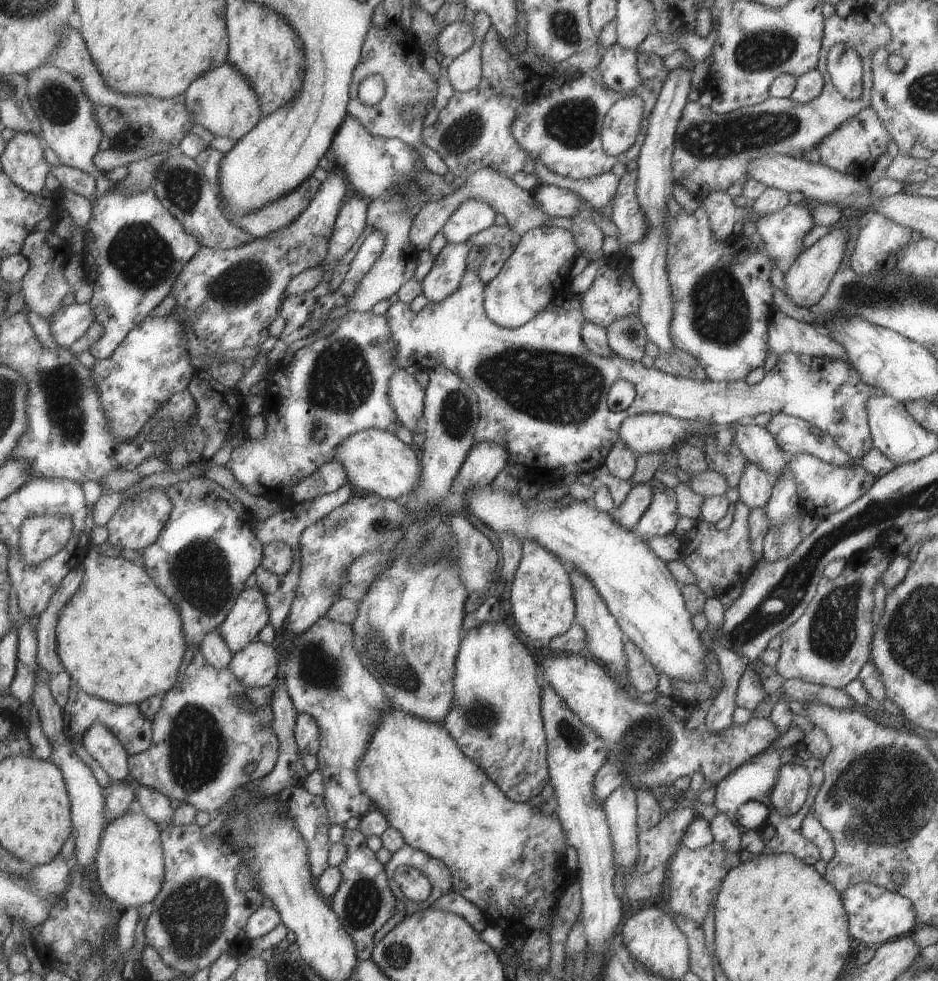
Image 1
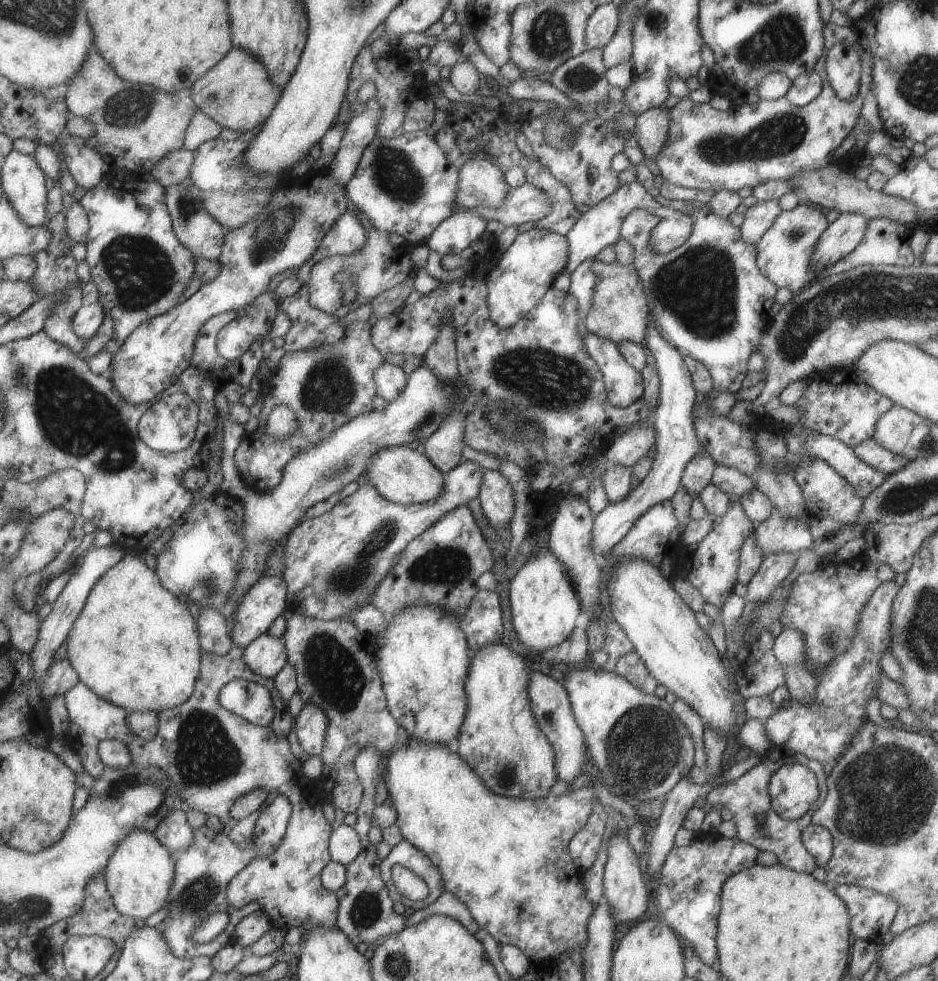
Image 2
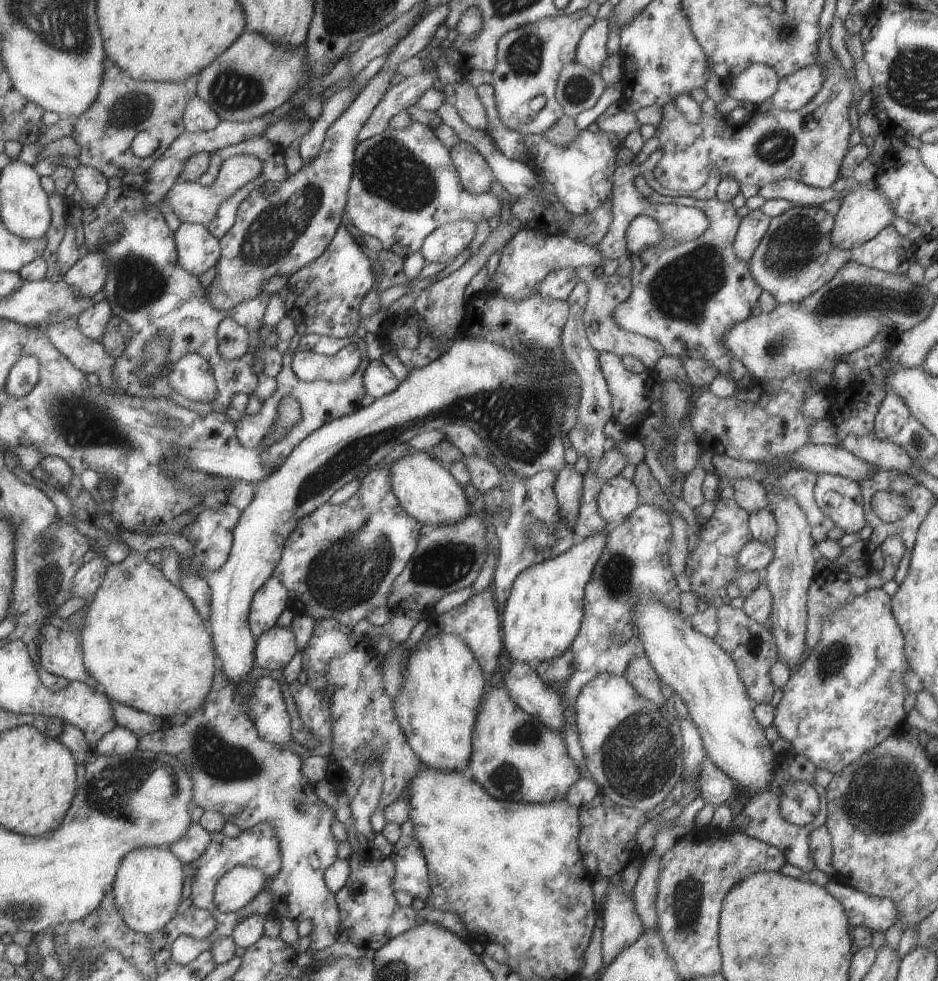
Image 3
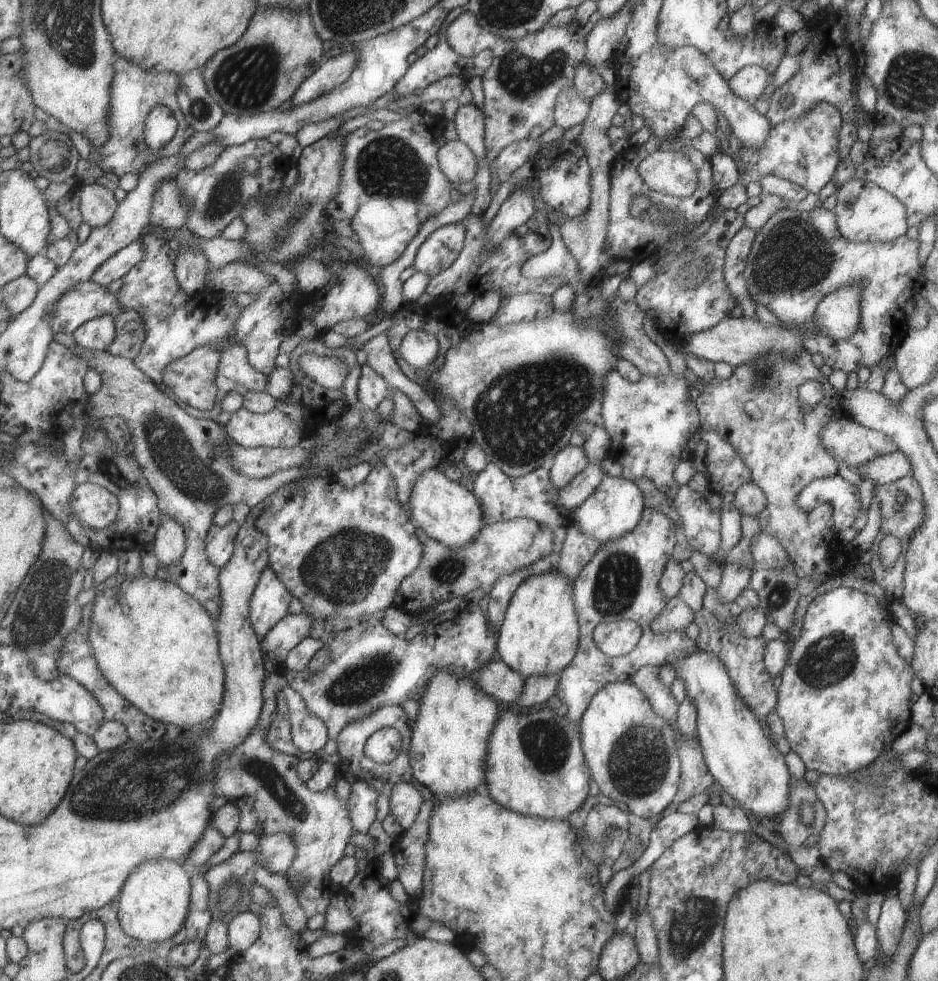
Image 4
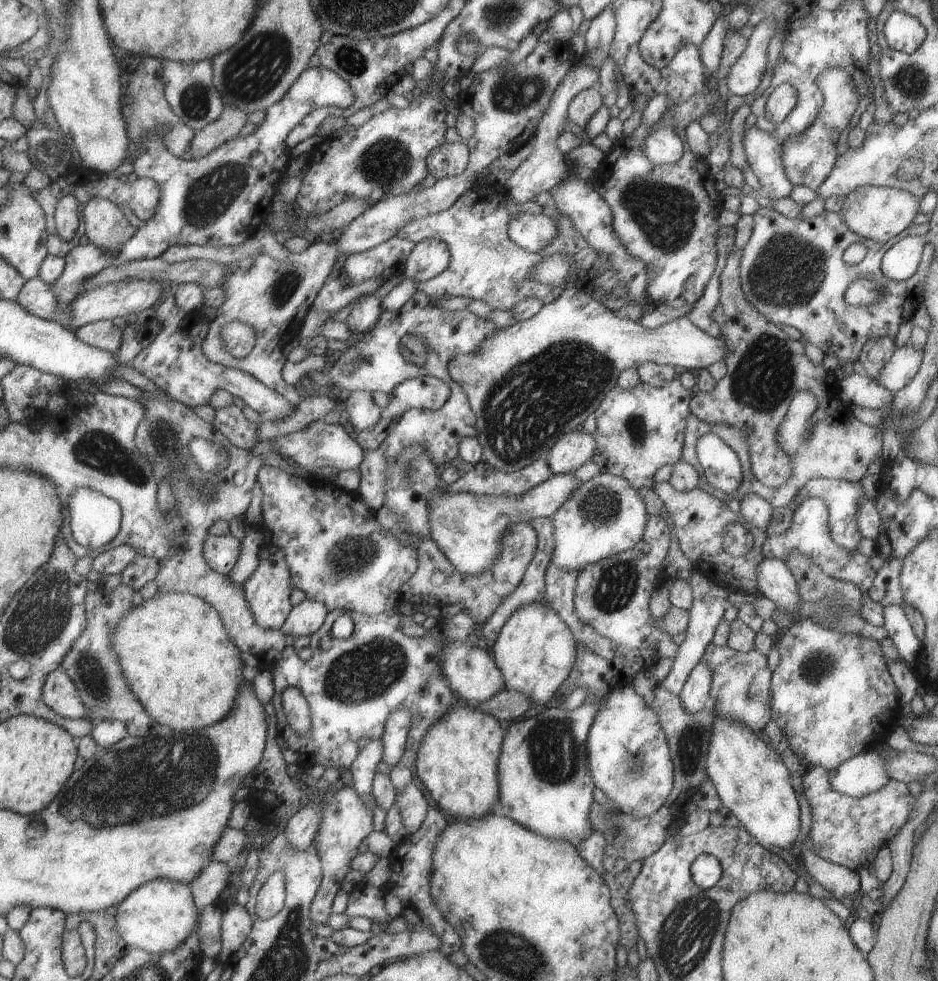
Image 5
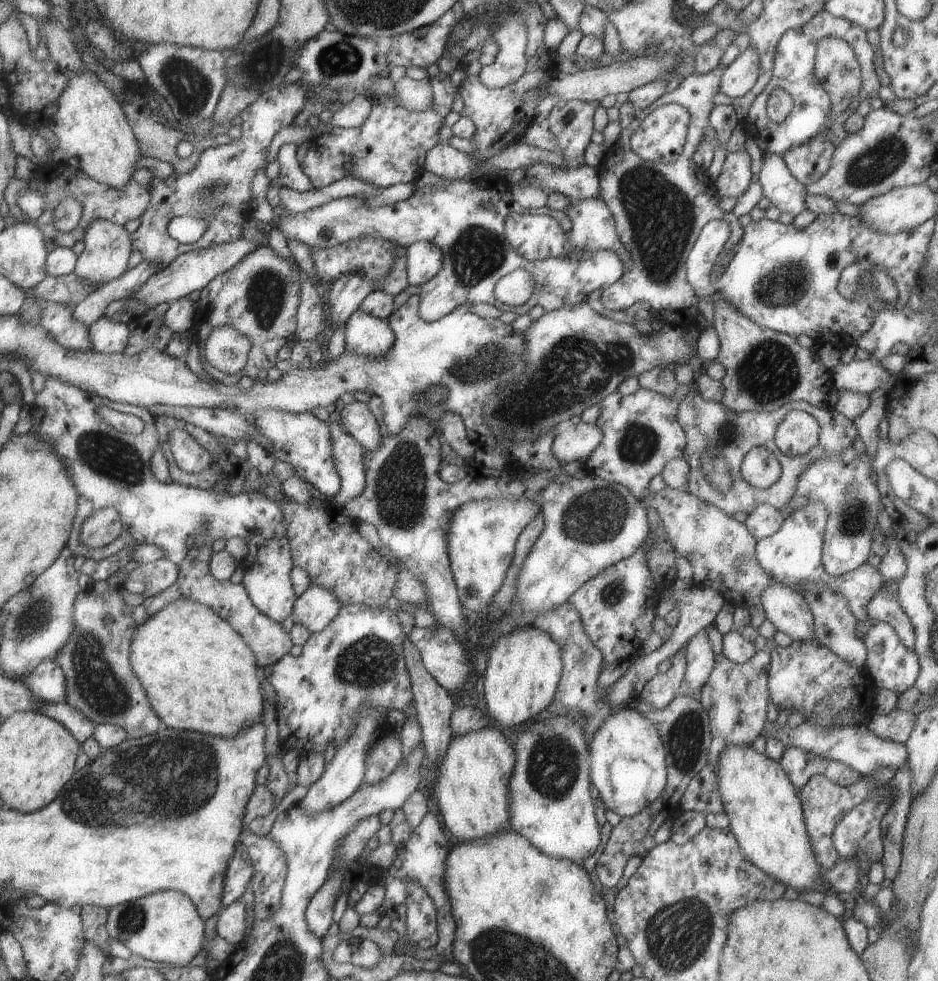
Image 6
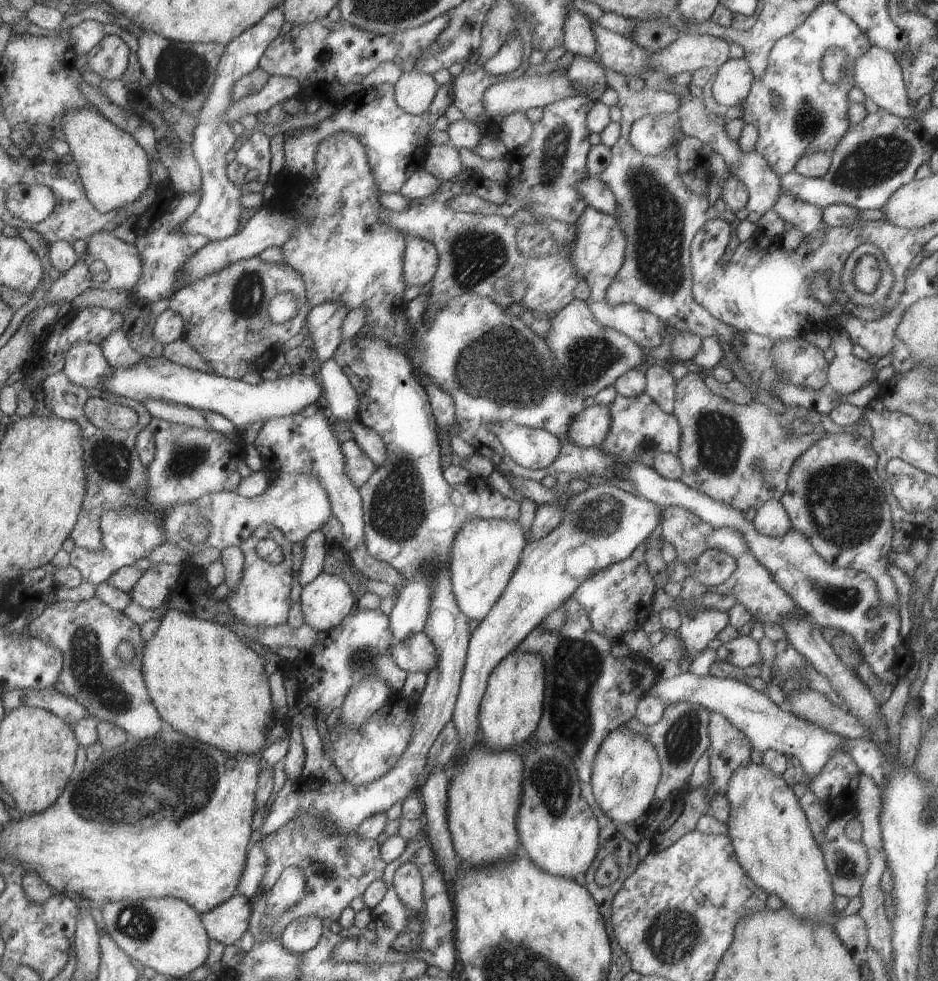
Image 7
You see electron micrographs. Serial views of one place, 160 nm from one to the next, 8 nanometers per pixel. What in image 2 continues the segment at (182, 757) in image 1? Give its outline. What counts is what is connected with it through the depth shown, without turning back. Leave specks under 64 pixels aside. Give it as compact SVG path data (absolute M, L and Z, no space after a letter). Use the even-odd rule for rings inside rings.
M233 645L233 648L227 654L221 655L214 655L213 653L208 653L202 651L200 654L200 667L197 671L196 679L194 680L193 690L190 692L190 695L187 699L184 700L183 703L178 704L176 707L168 708L168 709L161 709L159 712L156 712L157 715L157 732L155 736L151 739L146 741L145 739L139 738L134 736L127 744L128 751L130 754L130 759L133 760L134 767L153 767L159 768L161 772L165 772L165 776L169 778L170 784L174 787L174 791L179 798L180 801L187 802L188 806L191 809L197 810L197 812L203 813L204 815L213 815L217 816L218 820L220 821L221 826L224 828L227 838L232 843L235 843L239 849L246 849L250 846L251 840L251 832L254 829L257 817L259 816L260 810L253 811L249 816L242 818L241 820L235 821L230 818L228 815L228 810L230 804L238 797L241 796L243 793L247 794L251 789L256 788L264 788L267 791L267 798L266 803L270 803L272 800L275 800L276 796L285 795L287 800L290 802L290 817L288 818L288 825L287 831L281 837L279 844L269 853L263 855L262 857L255 857L252 858L237 874L234 874L229 882L226 884L225 894L227 903L231 906L234 906L236 909L241 908L243 906L250 906L250 905L258 905L258 907L263 911L266 912L271 919L271 924L275 929L287 930L294 926L296 928L306 927L307 925L323 925L324 927L335 927L336 923L336 916L337 916L337 907L338 907L338 898L336 897L335 893L329 892L320 881L320 872L321 869L330 861L330 854L328 851L328 840L330 834L332 833L333 826L331 826L330 822L323 816L322 811L322 796L324 793L319 790L317 787L317 780L310 779L308 776L305 776L305 773L302 771L302 762L297 760L293 754L291 754L291 750L289 750L289 744L287 743L287 734L289 732L289 728L291 728L291 715L289 714L287 705L283 704L283 701L280 699L278 695L273 694L274 684L272 679L266 679L265 677L256 675L254 672L251 672L249 668L242 663L241 660L241 653L242 648ZM233 679L243 679L245 681L249 681L261 686L264 686L270 694L273 694L273 716L271 722L266 726L262 727L261 725L254 725L246 720L240 719L236 714L225 710L217 700L218 692L220 688L225 684L228 683L230 680Z

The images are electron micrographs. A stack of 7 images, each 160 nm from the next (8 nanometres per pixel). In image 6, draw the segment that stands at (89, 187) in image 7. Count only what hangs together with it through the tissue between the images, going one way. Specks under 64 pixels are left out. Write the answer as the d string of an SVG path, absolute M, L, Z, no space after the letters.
M83 66L83 72L70 72L69 82L65 90L61 92L61 96L57 98L57 112L49 123L49 129L59 140L58 147L63 150L63 154L76 157L79 161L78 169L95 182L119 190L123 184L131 180L132 173L137 170L134 164L141 158L141 152L139 152L131 126L123 115L122 104L115 100L111 90L99 80L99 76L93 74L85 66Z

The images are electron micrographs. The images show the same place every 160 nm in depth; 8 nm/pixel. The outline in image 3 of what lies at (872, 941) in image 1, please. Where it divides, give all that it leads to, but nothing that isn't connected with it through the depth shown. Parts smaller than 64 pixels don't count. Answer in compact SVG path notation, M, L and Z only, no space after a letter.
M831 878L824 888L835 898L847 916L850 926L865 926L884 933L895 924L898 913L889 898L873 897Z

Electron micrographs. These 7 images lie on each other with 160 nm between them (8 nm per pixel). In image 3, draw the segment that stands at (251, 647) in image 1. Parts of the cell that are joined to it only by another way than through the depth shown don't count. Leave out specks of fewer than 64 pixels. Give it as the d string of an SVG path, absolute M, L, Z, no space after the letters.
M273 626L255 640L254 666L264 670L282 670L298 651L291 628Z

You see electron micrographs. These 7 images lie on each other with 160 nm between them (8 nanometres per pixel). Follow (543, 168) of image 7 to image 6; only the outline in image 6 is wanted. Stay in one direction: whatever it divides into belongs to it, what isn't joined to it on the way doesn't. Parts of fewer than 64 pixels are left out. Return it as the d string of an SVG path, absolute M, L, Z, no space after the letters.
M557 101L547 116L544 127L547 128L557 142L555 152L561 154L563 162L561 170L581 168L584 165L583 152L594 132L593 114L600 107L599 101Z

